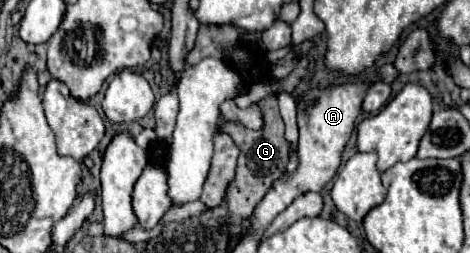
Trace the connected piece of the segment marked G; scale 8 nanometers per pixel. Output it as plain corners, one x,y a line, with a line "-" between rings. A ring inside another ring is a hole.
266,97
260,101
264,117
266,117
266,127
262,131
252,131
246,129
244,125
238,123
222,123
222,131
226,131
234,143
240,147
240,157
238,157
238,167
236,167
236,177
234,181
228,185
228,209
230,215
224,219
232,219
234,223
240,223
244,217
248,217
254,207
258,205
258,201
262,201
262,197
266,195
266,191
270,189
270,185
284,173
286,169
286,161
288,161
288,145
284,139
284,123
282,117
278,113
278,103
276,97

